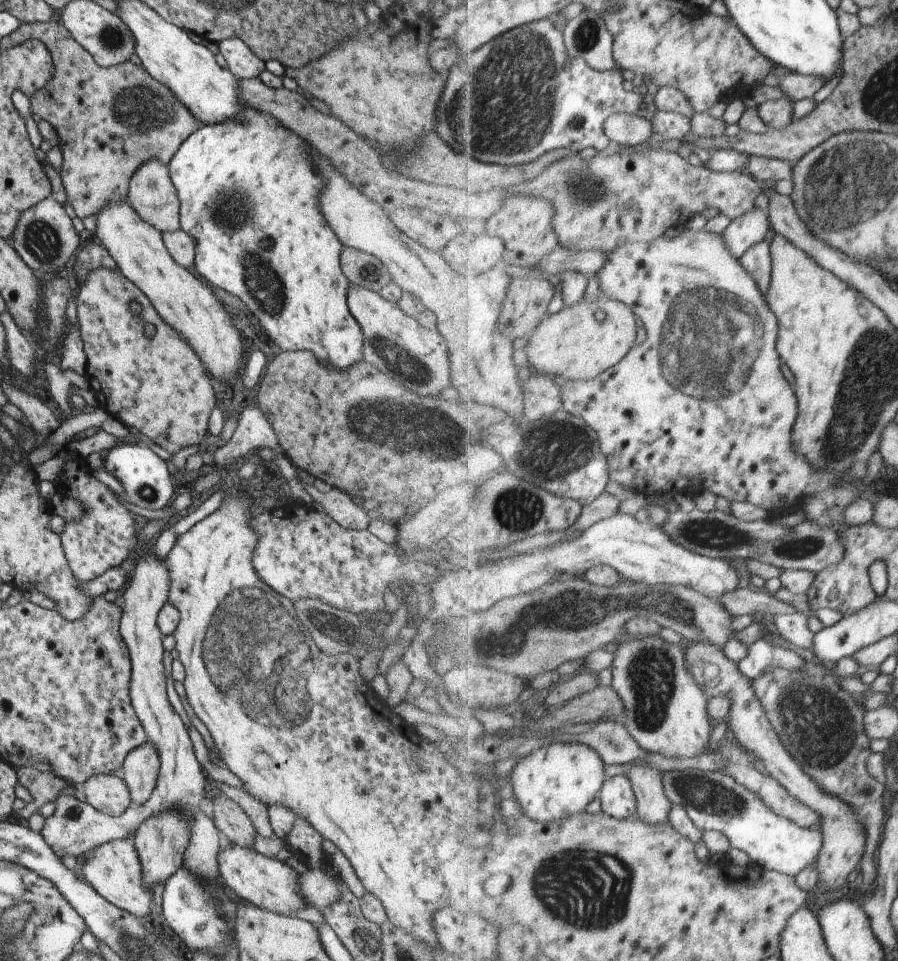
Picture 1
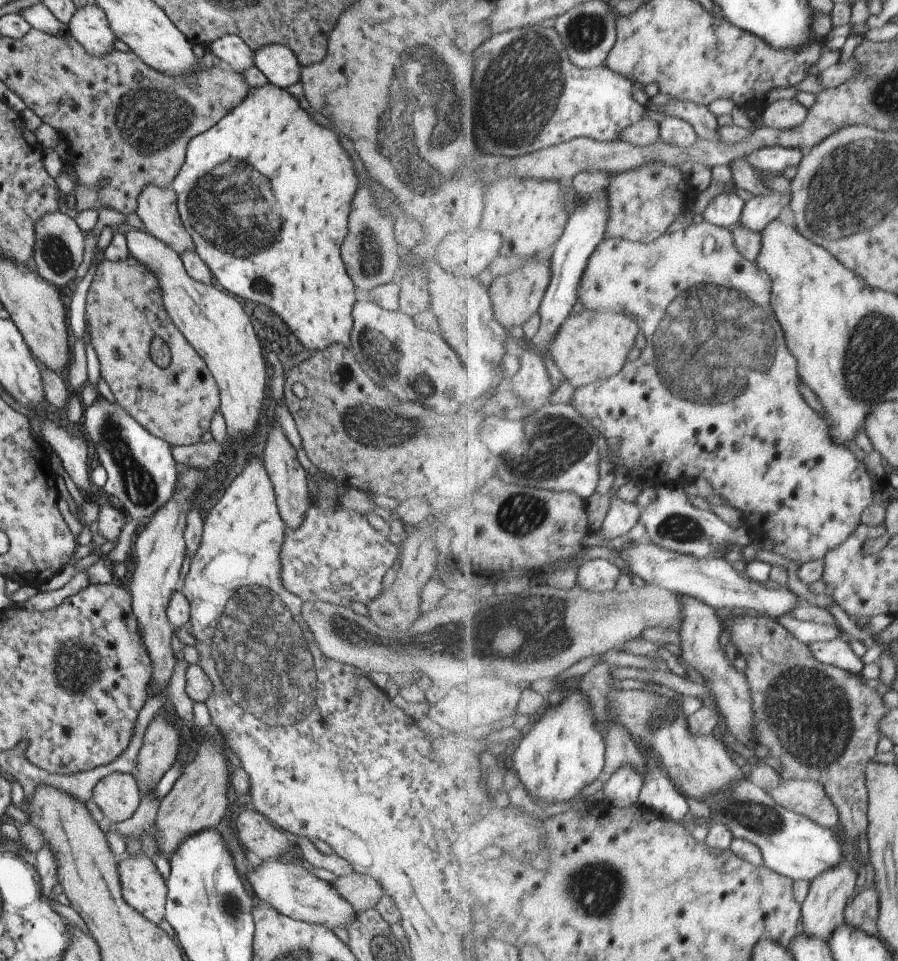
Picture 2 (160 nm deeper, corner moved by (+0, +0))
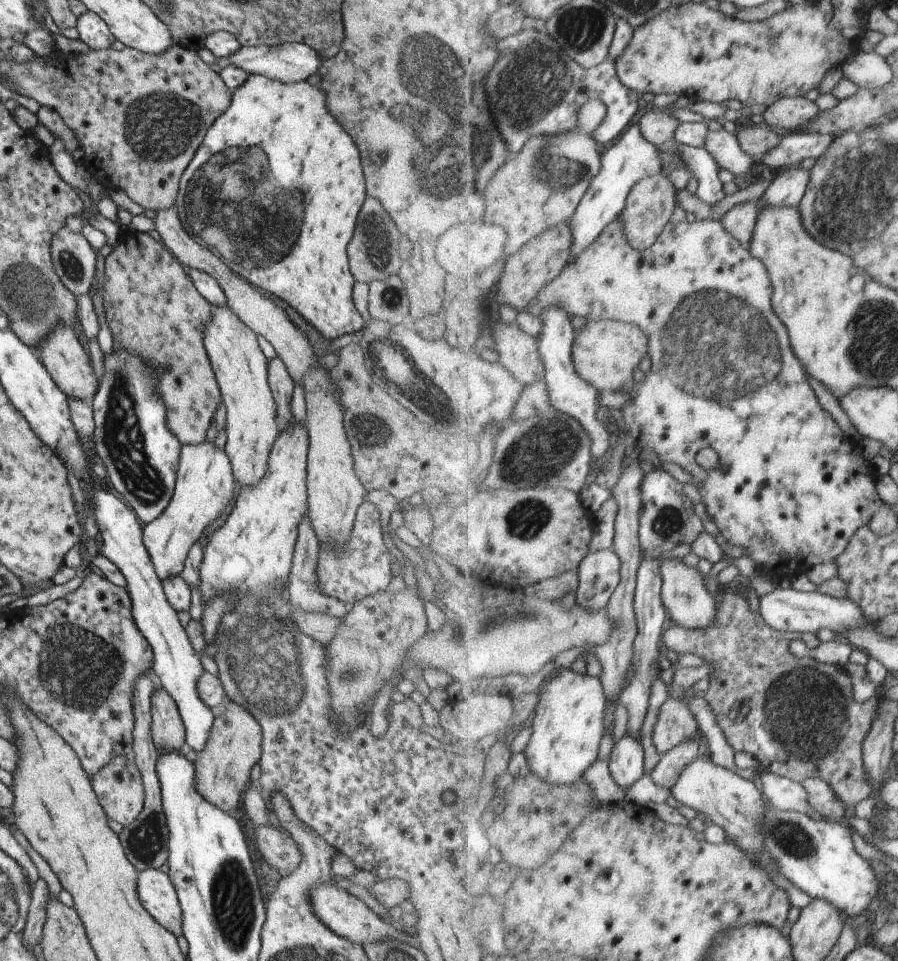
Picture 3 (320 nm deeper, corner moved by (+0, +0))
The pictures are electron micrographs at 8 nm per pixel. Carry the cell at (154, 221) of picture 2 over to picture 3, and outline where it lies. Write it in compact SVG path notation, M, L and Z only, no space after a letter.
M175 207L155 212L155 230L171 254L186 270L195 269L207 273L217 281L226 296L226 306L256 336L263 336L271 344L292 381L304 390L304 426L308 430L306 517L319 543L330 543L335 549L345 549L345 544L350 539L356 510L369 491L355 474L350 442L344 431L344 410L340 398L336 395L336 386L328 375L329 371L325 371L317 363L318 357L313 353L307 338L291 323L283 308L277 306L269 296L261 294L253 285L239 278L239 275L231 274L217 255L183 230Z

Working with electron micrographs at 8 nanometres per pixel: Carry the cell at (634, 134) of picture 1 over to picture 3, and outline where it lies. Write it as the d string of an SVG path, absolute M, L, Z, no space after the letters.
M650 106L643 112L639 124L646 139L655 146L663 146L665 142L676 140L676 132L681 123L675 115Z

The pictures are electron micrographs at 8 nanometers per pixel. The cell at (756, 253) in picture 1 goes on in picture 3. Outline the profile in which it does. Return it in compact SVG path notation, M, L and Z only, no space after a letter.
M742 202L728 210L721 218L721 222L732 235L735 235L743 244L749 245L754 236L758 214L757 202Z

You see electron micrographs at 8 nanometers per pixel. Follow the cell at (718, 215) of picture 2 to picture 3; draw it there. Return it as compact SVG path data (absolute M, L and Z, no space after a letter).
M676 142L673 148L676 149L676 154L682 161L682 164L684 165L683 167L689 169L698 181L698 189L696 193L699 195L699 198L711 204L723 200L723 198L725 198L725 192L723 192L724 183L719 180L719 174L717 174L717 171L720 169L720 166L715 160L715 157L705 147L695 148Z

